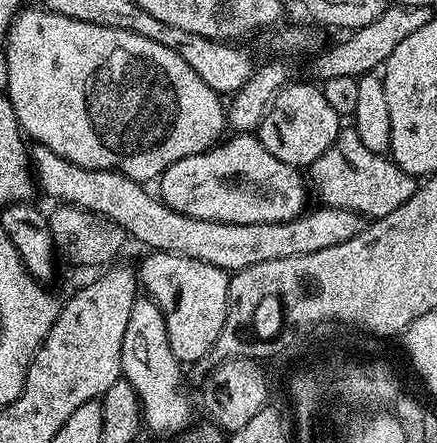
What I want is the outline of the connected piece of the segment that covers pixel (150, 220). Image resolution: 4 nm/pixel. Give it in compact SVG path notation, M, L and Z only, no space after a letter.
M35 145L32 150L32 169L36 179L36 186L50 198L58 198L59 203L68 206L79 206L93 214L104 216L116 225L124 227L127 235L144 245L150 246L151 251L163 250L169 254L188 256L192 260L204 260L204 264L212 264L216 268L233 272L243 270L252 264L264 264L264 260L280 260L284 256L305 256L307 252L320 252L320 248L336 248L336 244L344 244L344 240L352 240L362 231L363 215L356 210L345 210L335 206L319 205L318 210L307 209L298 217L287 222L269 222L268 224L228 224L227 222L213 222L200 220L187 214L176 212L167 206L161 197L149 194L147 187L141 182L132 180L115 170L85 170L52 152L46 146Z

